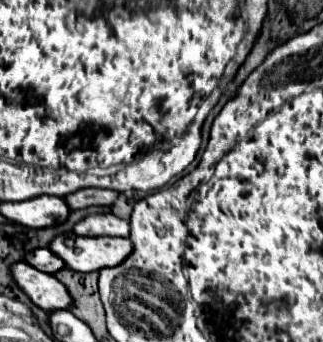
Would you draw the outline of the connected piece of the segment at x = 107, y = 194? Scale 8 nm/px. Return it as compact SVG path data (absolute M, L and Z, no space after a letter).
M83 189L75 195L67 195L67 205L71 209L89 209L89 207L111 207L117 201L119 193L111 189Z

